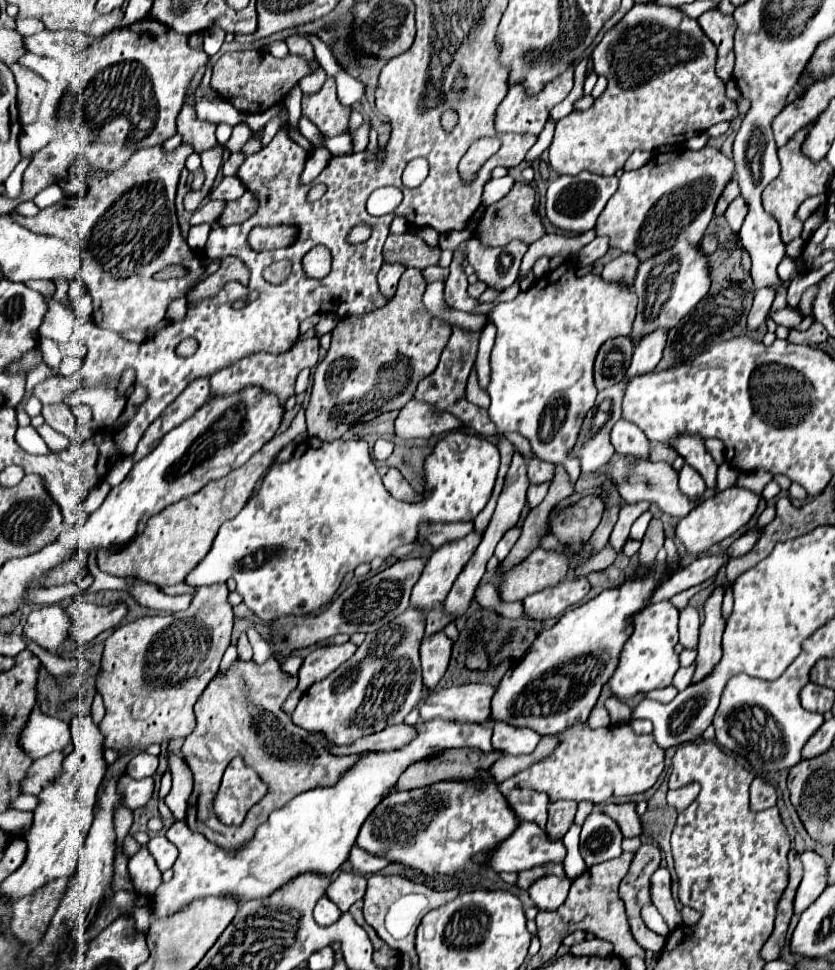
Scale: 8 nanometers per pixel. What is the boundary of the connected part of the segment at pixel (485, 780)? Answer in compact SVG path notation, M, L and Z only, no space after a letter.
M479 771L477 779L447 779L429 787L387 795L363 823L357 845L377 857L403 863L425 875L473 875L487 869L475 857L487 857L519 825L517 813L509 807L507 797L501 795L491 771Z

